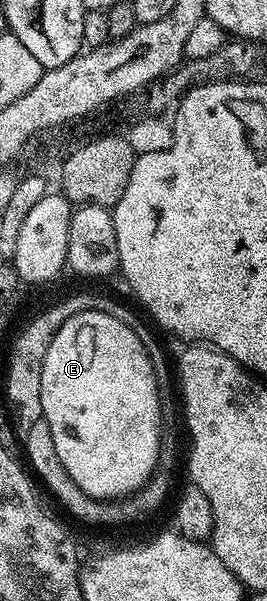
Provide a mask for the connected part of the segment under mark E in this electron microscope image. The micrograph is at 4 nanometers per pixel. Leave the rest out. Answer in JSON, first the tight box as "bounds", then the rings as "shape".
{"bounds":[39,308,162,500],"shape":[[[96,308],[82,310],[74,313],[73,316],[68,316],[66,322],[62,322],[62,326],[58,326],[50,346],[46,346],[44,349],[46,356],[39,358],[42,362],[42,416],[43,420],[49,424],[50,435],[54,438],[54,450],[58,450],[58,459],[62,462],[62,466],[66,466],[66,474],[70,474],[70,478],[74,478],[74,482],[78,482],[78,486],[82,486],[82,490],[86,490],[86,494],[90,494],[90,498],[123,500],[124,497],[140,491],[148,483],[152,471],[160,462],[162,441],[160,441],[160,388],[156,385],[159,384],[158,378],[154,374],[154,366],[146,354],[146,346],[142,346],[138,334],[134,334],[134,330],[130,330],[130,326],[126,326],[126,322],[118,322],[118,318],[114,318],[114,314],[102,314]]]}

